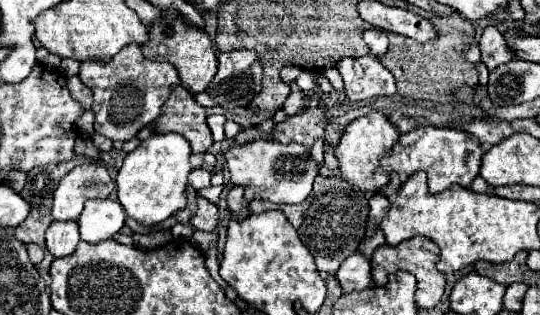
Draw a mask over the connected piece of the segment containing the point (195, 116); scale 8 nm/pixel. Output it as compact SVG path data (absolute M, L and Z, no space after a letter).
M180 84L172 86L170 98L166 100L162 114L152 122L152 126L154 126L154 134L176 132L190 142L192 168L198 168L202 164L202 154L214 144L212 132L206 124L204 108Z

